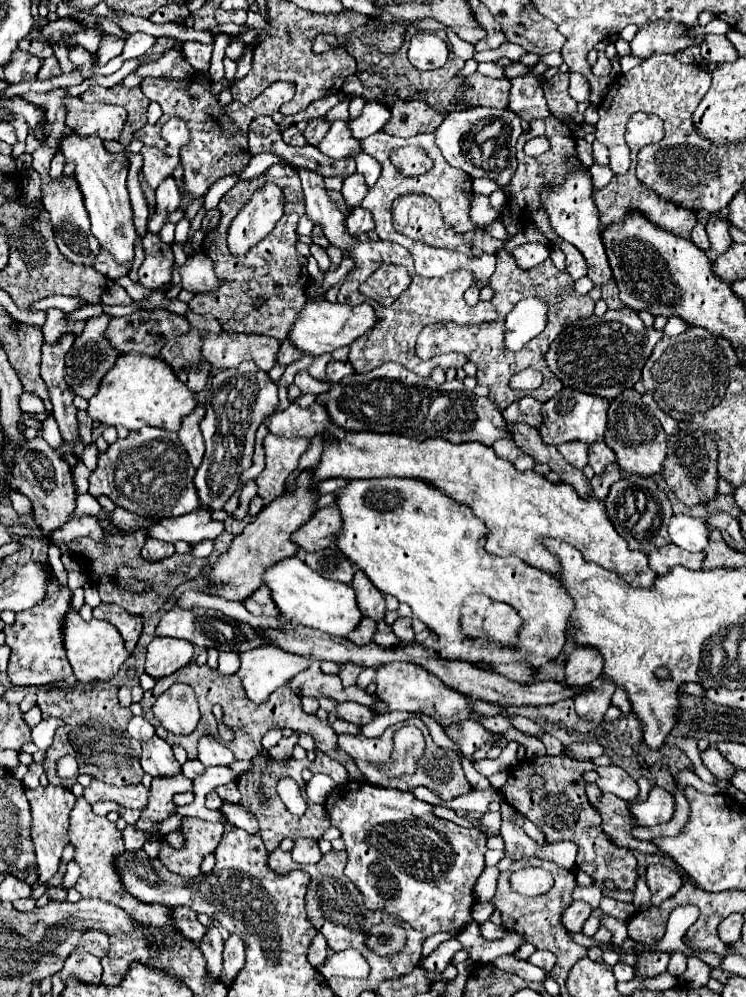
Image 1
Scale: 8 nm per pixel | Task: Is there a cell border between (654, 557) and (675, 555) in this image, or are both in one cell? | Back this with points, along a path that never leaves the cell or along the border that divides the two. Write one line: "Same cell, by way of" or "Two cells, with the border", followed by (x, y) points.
Same cell, by way of (664, 559)

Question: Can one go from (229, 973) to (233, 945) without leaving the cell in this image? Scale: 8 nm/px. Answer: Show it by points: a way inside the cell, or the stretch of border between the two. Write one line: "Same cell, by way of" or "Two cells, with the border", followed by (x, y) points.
Same cell, by way of (240, 959)

